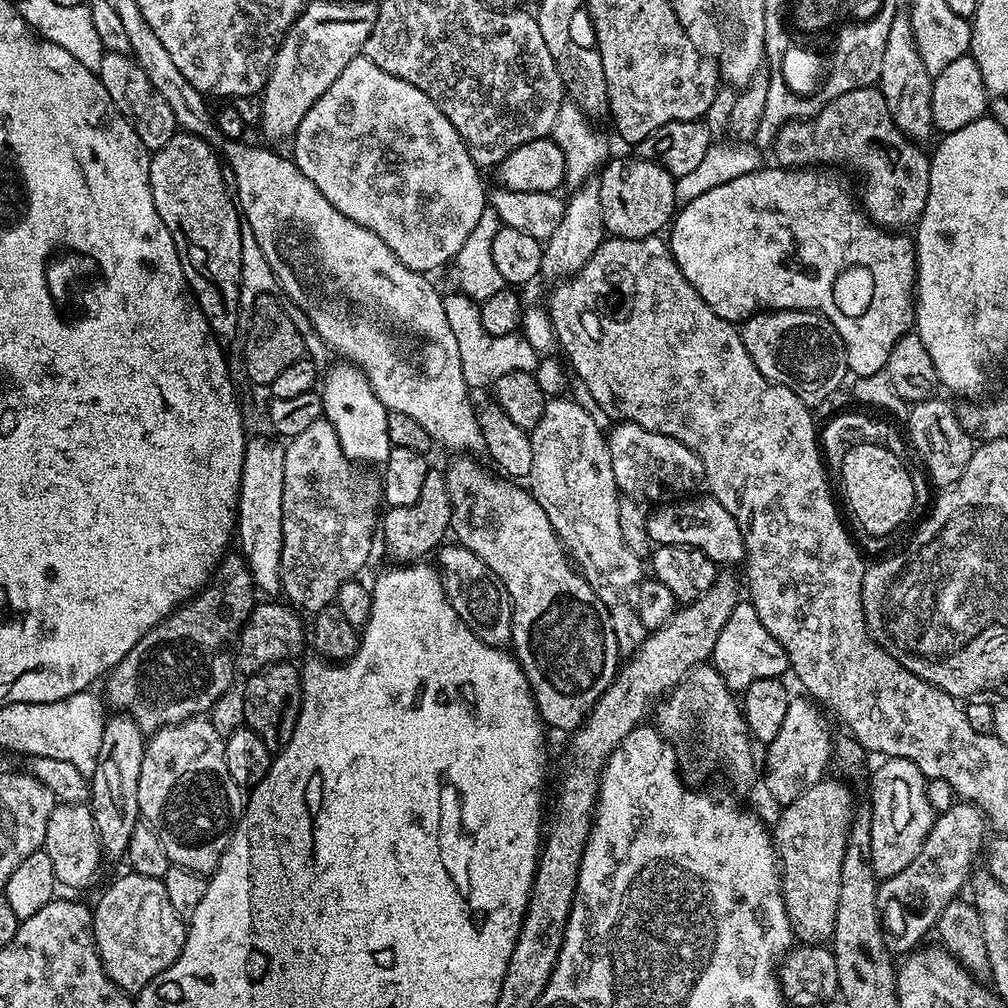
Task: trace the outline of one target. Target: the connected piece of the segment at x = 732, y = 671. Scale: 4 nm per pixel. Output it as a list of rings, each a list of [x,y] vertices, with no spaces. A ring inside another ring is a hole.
[[[741,602],[734,606],[730,618],[726,618],[726,626],[722,626],[722,634],[718,634],[718,642],[714,642],[710,663],[724,679],[726,686],[736,694],[743,693],[750,682],[783,677],[783,672],[787,673],[790,668],[786,650],[778,642],[778,638],[774,638],[774,634],[770,634],[766,626],[762,626],[751,602]]]

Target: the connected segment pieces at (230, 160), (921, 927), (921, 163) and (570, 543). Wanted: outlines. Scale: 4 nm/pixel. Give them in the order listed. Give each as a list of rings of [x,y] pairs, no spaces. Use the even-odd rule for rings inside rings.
[[[224,140],[222,160],[236,179],[234,196],[242,213],[243,223],[254,230],[258,246],[276,275],[279,291],[296,303],[295,307],[308,316],[312,330],[317,333],[333,353],[341,352],[345,361],[364,372],[373,387],[378,401],[388,412],[407,414],[430,434],[433,445],[449,448],[452,454],[483,453],[484,440],[480,432],[480,417],[472,409],[468,397],[470,387],[463,377],[463,364],[459,358],[457,339],[446,322],[443,309],[444,296],[436,293],[429,277],[410,270],[366,226],[358,226],[346,214],[342,214],[298,170],[295,160],[287,155],[279,156],[268,148],[255,148],[240,140]]]
[[[956,802],[933,819],[930,834],[914,862],[902,874],[883,881],[877,890],[881,922],[889,935],[900,936],[908,928],[920,938],[937,925],[946,906],[961,895],[972,872],[972,858],[984,840],[984,828],[986,817],[973,802]]]
[[[879,87],[855,88],[838,98],[827,101],[825,108],[813,120],[789,119],[779,128],[770,152],[776,155],[775,163],[782,168],[807,168],[809,166],[832,166],[828,164],[849,164],[852,168],[872,168],[872,188],[864,192],[862,208],[869,220],[889,230],[908,230],[919,221],[926,206],[926,194],[930,186],[930,159],[923,147],[910,142],[907,136],[896,128],[886,98]]]
[[[552,398],[544,405],[544,416],[530,429],[533,446],[533,468],[530,475],[532,497],[546,510],[560,543],[574,561],[584,580],[598,594],[612,621],[616,642],[621,646],[638,646],[644,641],[646,629],[636,616],[635,607],[620,597],[620,588],[635,589],[646,576],[641,557],[626,546],[622,538],[622,526],[618,522],[618,504],[621,491],[614,482],[614,466],[610,462],[610,450],[605,433],[597,426],[590,414],[572,398]]]

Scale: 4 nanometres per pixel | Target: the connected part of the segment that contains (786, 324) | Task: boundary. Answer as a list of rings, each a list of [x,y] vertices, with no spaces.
[[[764,310],[743,321],[739,334],[750,358],[754,358],[754,366],[762,370],[764,377],[784,384],[806,402],[830,395],[836,383],[846,376],[838,330],[817,311]]]

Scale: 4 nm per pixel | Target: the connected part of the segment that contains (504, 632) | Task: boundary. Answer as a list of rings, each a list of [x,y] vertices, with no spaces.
[[[456,542],[445,543],[435,553],[436,564],[440,567],[439,587],[446,593],[447,603],[466,622],[466,626],[482,642],[493,646],[504,646],[512,638],[512,603],[510,594],[493,572],[488,571],[486,562],[474,555],[469,548]]]

